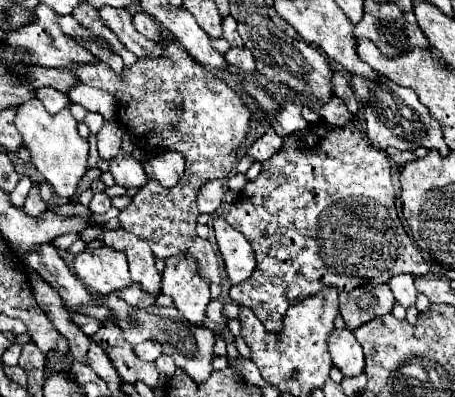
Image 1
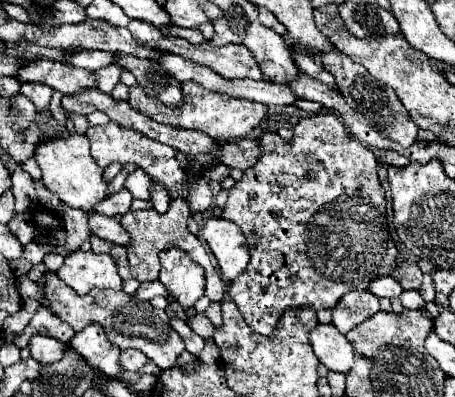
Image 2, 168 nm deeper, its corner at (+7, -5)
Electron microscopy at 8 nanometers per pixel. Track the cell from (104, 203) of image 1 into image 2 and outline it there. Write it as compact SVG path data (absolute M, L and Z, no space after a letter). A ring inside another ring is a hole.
M123 188L121 192L101 200L101 204L97 204L97 208L93 208L93 212L97 214L105 214L105 216L115 216L115 214L125 214L129 212L133 196L129 196L129 190Z

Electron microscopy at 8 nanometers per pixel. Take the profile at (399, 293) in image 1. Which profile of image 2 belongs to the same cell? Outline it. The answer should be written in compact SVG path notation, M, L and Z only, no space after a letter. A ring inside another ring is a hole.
M381 276L369 286L369 292L373 292L379 298L399 298L403 288L393 276Z

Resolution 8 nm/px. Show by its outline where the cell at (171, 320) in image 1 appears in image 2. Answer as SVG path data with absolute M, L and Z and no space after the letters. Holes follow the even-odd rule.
M53 272L47 274L43 282L43 290L45 290L45 300L49 308L63 322L67 322L75 332L81 332L89 324L99 324L103 326L109 342L117 344L121 350L127 350L127 348L141 350L161 370L173 368L179 354L185 350L185 342L173 330L171 318L167 316L167 312L153 308L149 302L135 302L133 296L125 292L117 292L117 290L91 290L89 294L79 296L77 292L73 292L73 288L63 284Z

